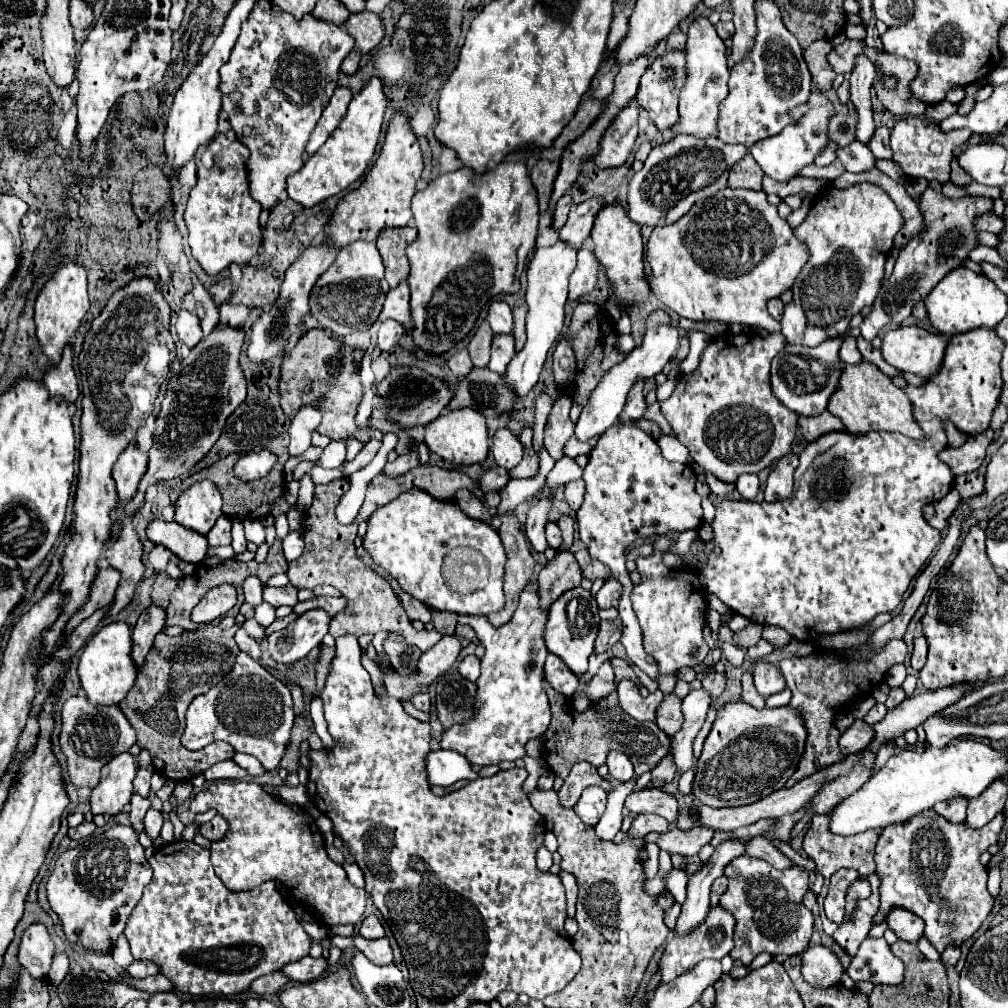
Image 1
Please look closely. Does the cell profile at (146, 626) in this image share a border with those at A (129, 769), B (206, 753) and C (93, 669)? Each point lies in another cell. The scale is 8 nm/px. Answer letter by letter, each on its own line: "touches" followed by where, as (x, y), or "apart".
A: apart
B: touches (150, 648)
C: touches (131, 649)

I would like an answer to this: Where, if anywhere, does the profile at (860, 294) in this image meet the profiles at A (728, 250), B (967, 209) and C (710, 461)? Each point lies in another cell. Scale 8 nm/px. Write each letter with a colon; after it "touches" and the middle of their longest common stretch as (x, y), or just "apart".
A: touches (808, 258)
B: touches (876, 294)
C: touches (784, 337)

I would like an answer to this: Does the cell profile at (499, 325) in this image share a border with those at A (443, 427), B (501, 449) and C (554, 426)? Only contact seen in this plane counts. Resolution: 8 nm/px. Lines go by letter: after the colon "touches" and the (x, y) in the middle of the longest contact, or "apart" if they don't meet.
A: apart
B: apart
C: apart

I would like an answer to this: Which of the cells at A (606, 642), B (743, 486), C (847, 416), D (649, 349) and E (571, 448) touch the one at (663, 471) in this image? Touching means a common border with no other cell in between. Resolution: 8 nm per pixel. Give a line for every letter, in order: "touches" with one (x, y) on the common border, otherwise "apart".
A: touches (621, 628)
B: apart
C: apart
D: touches (622, 408)
E: touches (595, 445)

